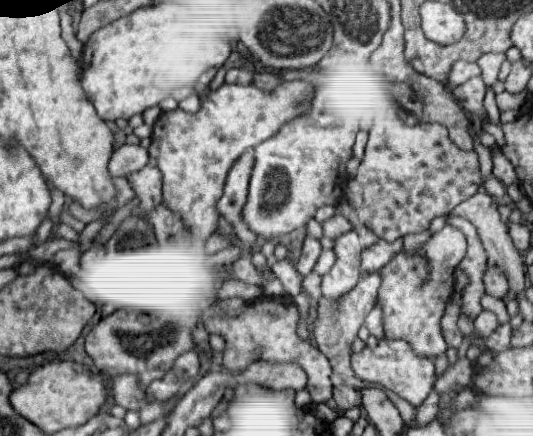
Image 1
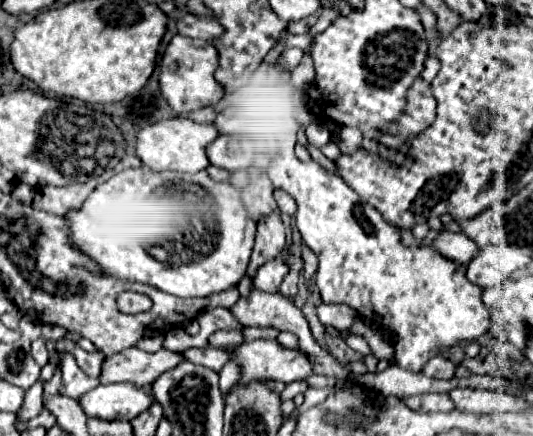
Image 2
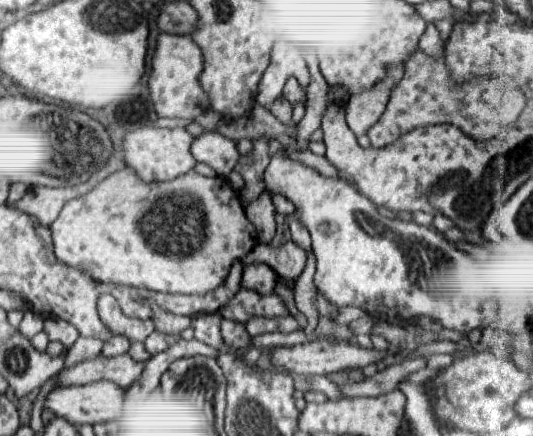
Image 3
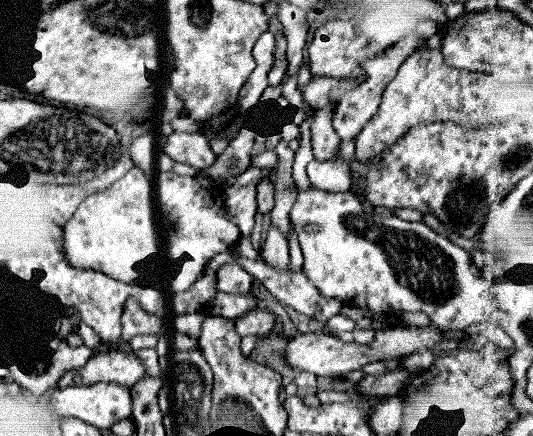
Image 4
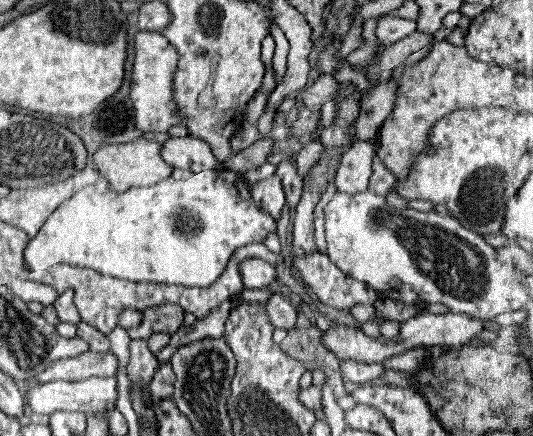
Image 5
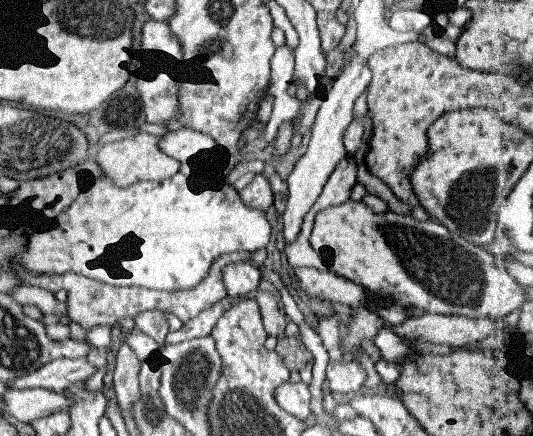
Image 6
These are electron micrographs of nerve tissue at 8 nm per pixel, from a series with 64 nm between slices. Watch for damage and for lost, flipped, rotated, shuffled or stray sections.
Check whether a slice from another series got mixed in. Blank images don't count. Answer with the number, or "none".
1

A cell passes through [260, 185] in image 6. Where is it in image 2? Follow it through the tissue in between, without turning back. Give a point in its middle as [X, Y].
[271, 234]

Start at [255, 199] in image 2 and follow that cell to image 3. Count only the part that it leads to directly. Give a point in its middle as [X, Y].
[252, 168]

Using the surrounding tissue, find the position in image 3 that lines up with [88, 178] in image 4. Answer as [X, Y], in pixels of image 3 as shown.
[73, 178]

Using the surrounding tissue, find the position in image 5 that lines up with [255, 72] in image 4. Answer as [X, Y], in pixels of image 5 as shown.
[261, 78]

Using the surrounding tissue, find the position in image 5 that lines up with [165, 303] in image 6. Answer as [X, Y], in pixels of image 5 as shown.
[176, 297]

